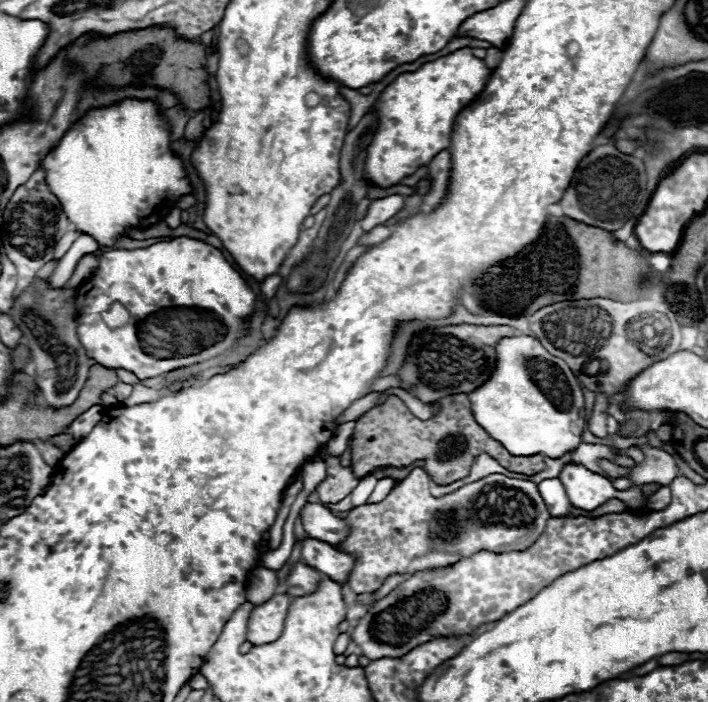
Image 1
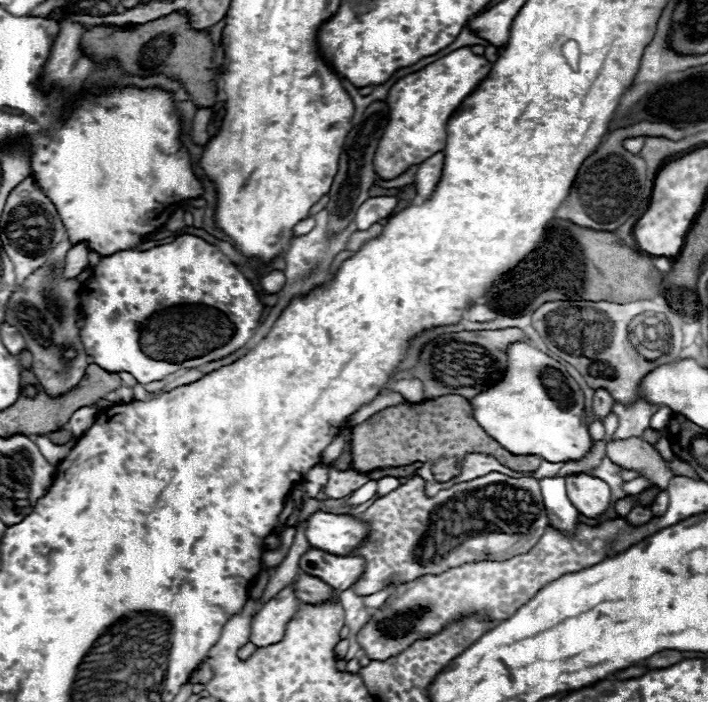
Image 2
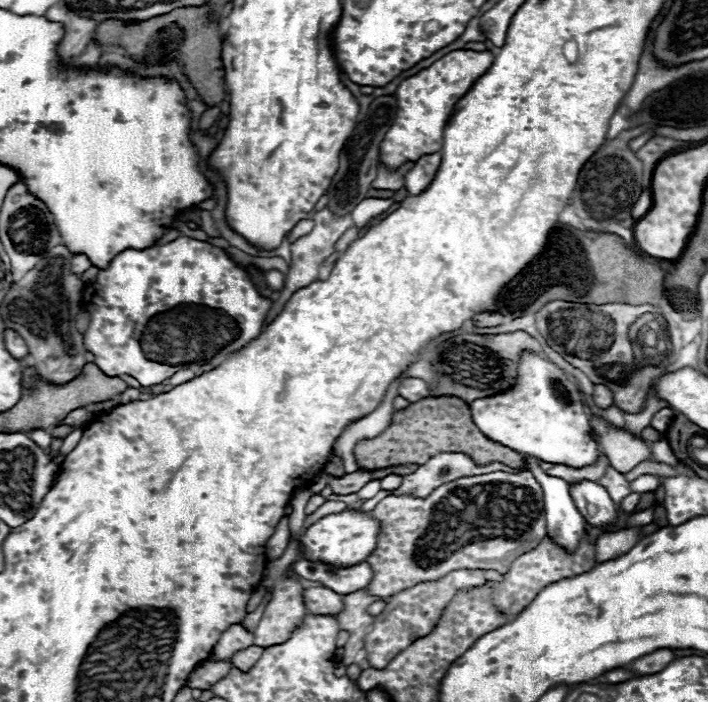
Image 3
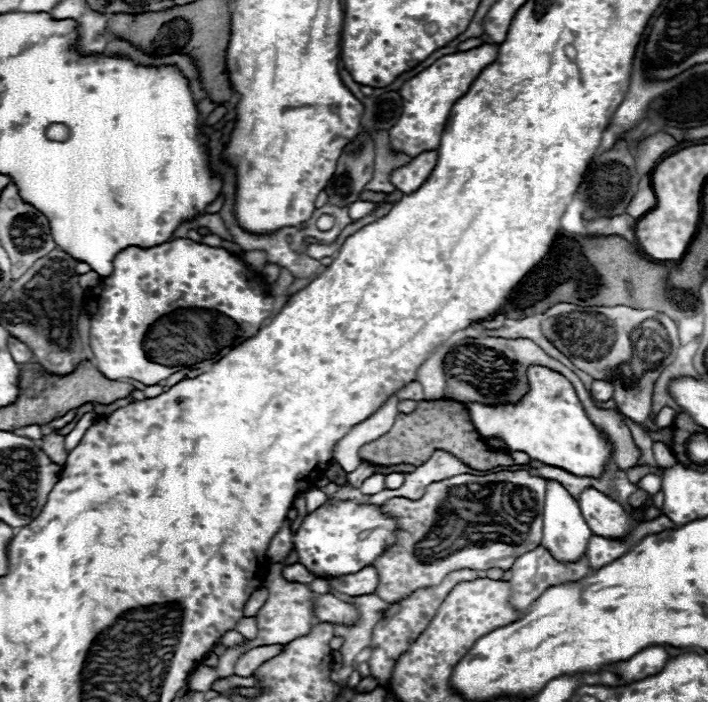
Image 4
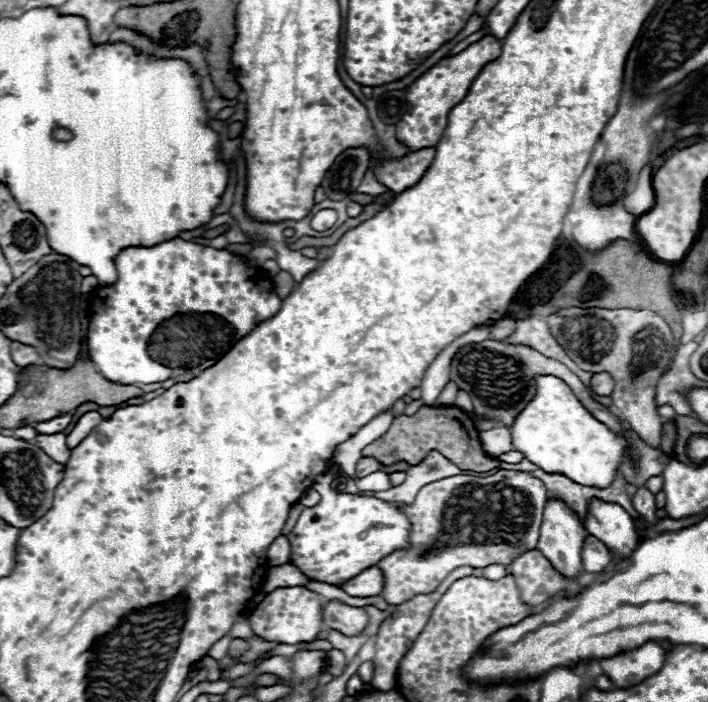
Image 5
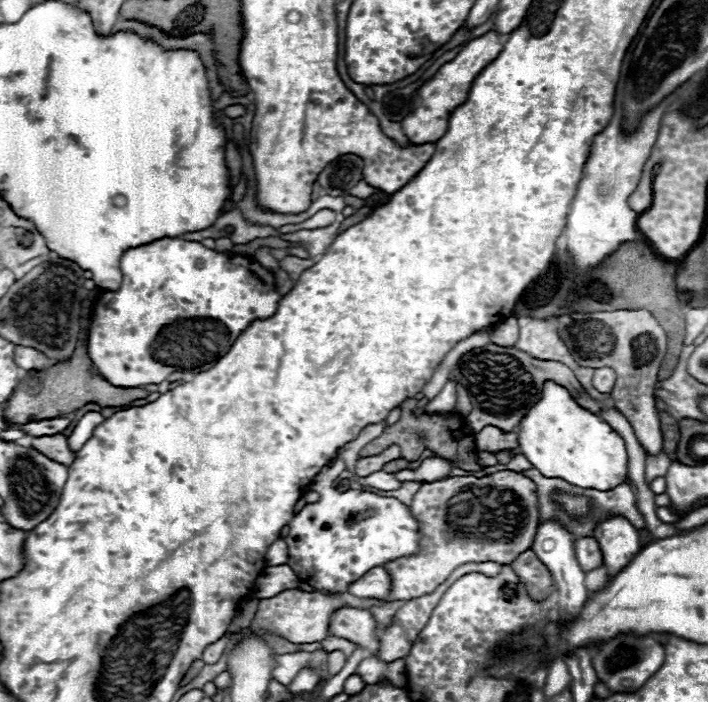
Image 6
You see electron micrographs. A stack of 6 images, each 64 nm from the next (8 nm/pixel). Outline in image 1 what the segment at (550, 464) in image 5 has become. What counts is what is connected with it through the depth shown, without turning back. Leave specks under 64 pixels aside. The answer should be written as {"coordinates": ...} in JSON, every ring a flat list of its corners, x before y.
{"coordinates":[[524,334,504,338,496,346,496,352,498,352,498,364,494,376,490,376,490,380,482,384,478,392,472,392,468,396,476,422,514,456,542,454,548,458,562,458,566,452,574,452,582,442,582,432,586,428,586,414,584,414,582,388,574,372,568,368,568,364,546,352,546,348,538,340]]}

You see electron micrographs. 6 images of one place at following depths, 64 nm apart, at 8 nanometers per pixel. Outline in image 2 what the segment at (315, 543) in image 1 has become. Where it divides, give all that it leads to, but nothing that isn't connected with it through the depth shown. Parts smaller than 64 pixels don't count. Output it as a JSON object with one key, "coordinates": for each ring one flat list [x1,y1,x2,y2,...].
{"coordinates":[[312,548,300,558,300,570,304,574,320,578,322,582,326,582,338,592,352,588,362,578,364,566,366,564,360,556,338,558]]}

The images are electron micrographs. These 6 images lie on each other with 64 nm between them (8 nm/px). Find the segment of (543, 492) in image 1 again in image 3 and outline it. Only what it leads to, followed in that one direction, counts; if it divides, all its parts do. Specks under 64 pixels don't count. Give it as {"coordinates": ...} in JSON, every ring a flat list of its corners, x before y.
{"coordinates":[[525,456,526,469,542,484,544,490,544,512,546,512,546,534,548,538,564,548,568,554,576,552,582,536,586,534,586,520,570,498,568,484,560,478,548,476,536,458]]}

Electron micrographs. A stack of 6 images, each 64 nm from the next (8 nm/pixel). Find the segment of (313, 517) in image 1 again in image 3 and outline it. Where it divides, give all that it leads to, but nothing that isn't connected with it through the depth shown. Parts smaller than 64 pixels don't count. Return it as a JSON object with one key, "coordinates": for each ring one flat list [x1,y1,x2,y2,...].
{"coordinates":[[342,510,338,514,328,514,314,522,304,534,302,534,302,546,304,546,304,558,310,562,322,562,330,568,350,568,360,562,366,562,366,558,376,550,378,544,378,532,380,522,372,518,370,512,360,510]]}

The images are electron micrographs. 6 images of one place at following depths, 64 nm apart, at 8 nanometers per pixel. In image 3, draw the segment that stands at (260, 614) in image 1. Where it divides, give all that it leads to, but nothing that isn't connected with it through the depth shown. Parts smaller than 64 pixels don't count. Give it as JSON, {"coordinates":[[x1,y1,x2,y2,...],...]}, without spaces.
{"coordinates":[[290,540,286,552,282,554,282,558,274,560,274,562,268,562,266,564,266,570,264,570,264,578,262,578,262,586,264,588,272,588,272,598,270,602,266,604,264,608,264,614,258,622,258,628,254,632,254,644,256,646,274,646,274,644,282,644,286,642,292,632,296,628,302,626,302,620,306,616,306,604,304,604,304,586,302,582,294,580,294,578,288,578,286,576,286,568,300,560,300,552,298,552,298,542,296,540]]}

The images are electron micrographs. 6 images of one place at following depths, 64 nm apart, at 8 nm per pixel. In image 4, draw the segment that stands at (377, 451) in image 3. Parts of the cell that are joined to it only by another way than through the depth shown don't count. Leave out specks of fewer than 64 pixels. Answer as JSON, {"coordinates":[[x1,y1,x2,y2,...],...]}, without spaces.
{"coordinates":[[422,400,418,402,418,408,412,414,398,414,390,432,360,448,360,458,378,466,392,466,402,462,420,466,432,456,434,450,444,450,474,470,492,470,496,466,514,464,510,452,490,450,486,446,484,438,476,432,474,424,470,422,466,406,456,400,434,400,434,402]]}

